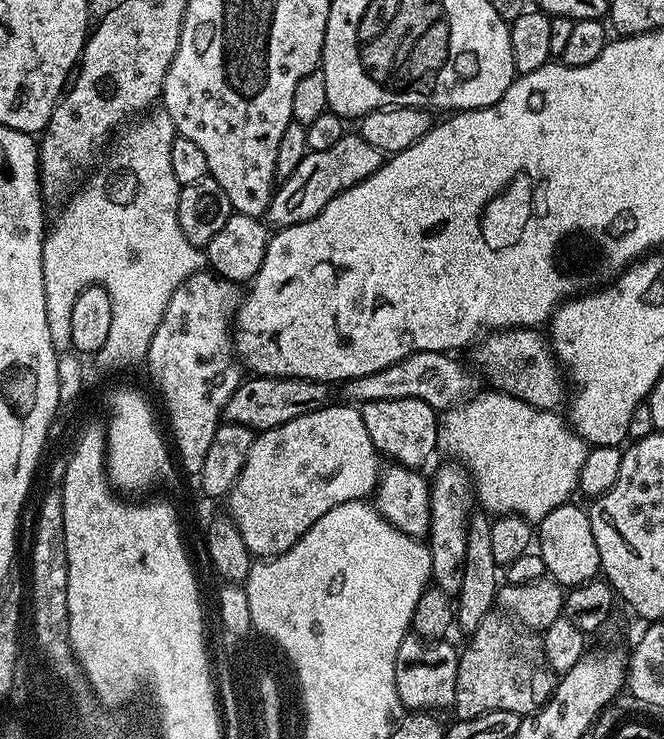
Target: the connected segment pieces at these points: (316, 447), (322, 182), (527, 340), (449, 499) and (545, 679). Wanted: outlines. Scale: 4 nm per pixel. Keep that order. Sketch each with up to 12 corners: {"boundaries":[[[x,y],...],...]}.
{"boundaries":[[[359,407],[257,435],[226,497],[253,557],[375,493]],[[358,134],[309,152],[275,189],[271,227],[312,220],[377,172]],[[532,328],[497,330],[471,349],[495,391],[541,410],[566,376]],[[447,462],[431,477],[431,583],[459,597],[472,477]],[[493,610],[460,652],[456,720],[540,711],[543,639]]]}

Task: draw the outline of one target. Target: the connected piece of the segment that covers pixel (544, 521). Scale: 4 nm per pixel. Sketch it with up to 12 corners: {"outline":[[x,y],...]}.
{"outline":[[569,502],[538,522],[545,573],[571,590],[597,579],[587,511]]}

